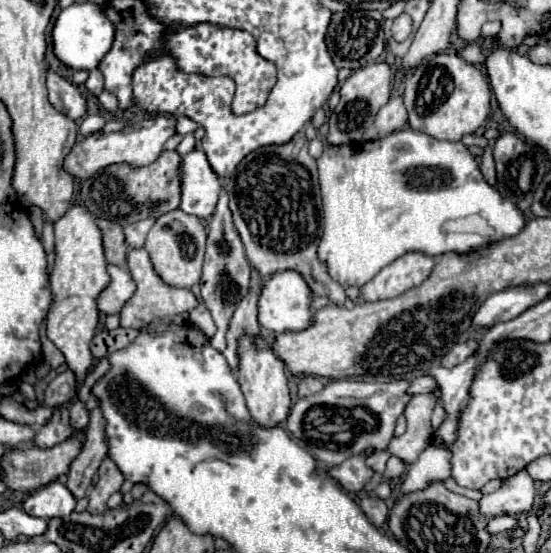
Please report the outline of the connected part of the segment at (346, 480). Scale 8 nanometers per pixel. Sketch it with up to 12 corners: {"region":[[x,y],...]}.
{"region":[[366,455],[328,471],[346,491],[360,493],[372,479]]}

